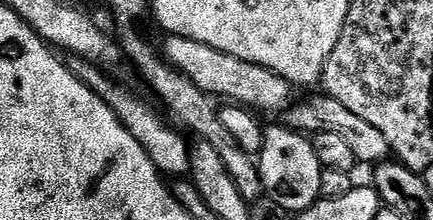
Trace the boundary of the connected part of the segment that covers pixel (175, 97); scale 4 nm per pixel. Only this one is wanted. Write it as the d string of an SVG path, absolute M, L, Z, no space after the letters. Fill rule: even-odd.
M127 31L122 38L119 38L119 45L127 62L130 62L141 73L142 80L149 85L150 92L165 105L164 113L178 127L186 126L194 134L192 136L194 139L206 142L217 153L223 168L227 168L227 176L231 176L231 180L235 180L235 188L239 188L239 196L243 196L250 204L262 197L263 187L258 163L250 155L245 154L241 145L235 140L235 136L231 136L231 132L227 132L218 107L213 107L214 99L210 95L204 94L187 76L183 76L183 72L179 72L175 67L169 65L159 53L158 47L156 50L147 39L140 38L135 31Z

